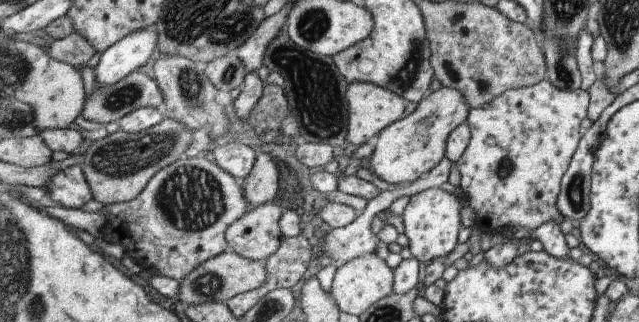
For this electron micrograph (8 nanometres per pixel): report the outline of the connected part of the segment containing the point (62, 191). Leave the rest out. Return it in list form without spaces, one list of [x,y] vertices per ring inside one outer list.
[[[79,164],[67,167],[66,169],[60,170],[49,182],[47,186],[48,195],[50,198],[59,203],[63,208],[66,209],[77,209],[79,210],[82,205],[85,205],[88,201],[92,200],[92,192],[90,187],[84,179],[82,169]]]

